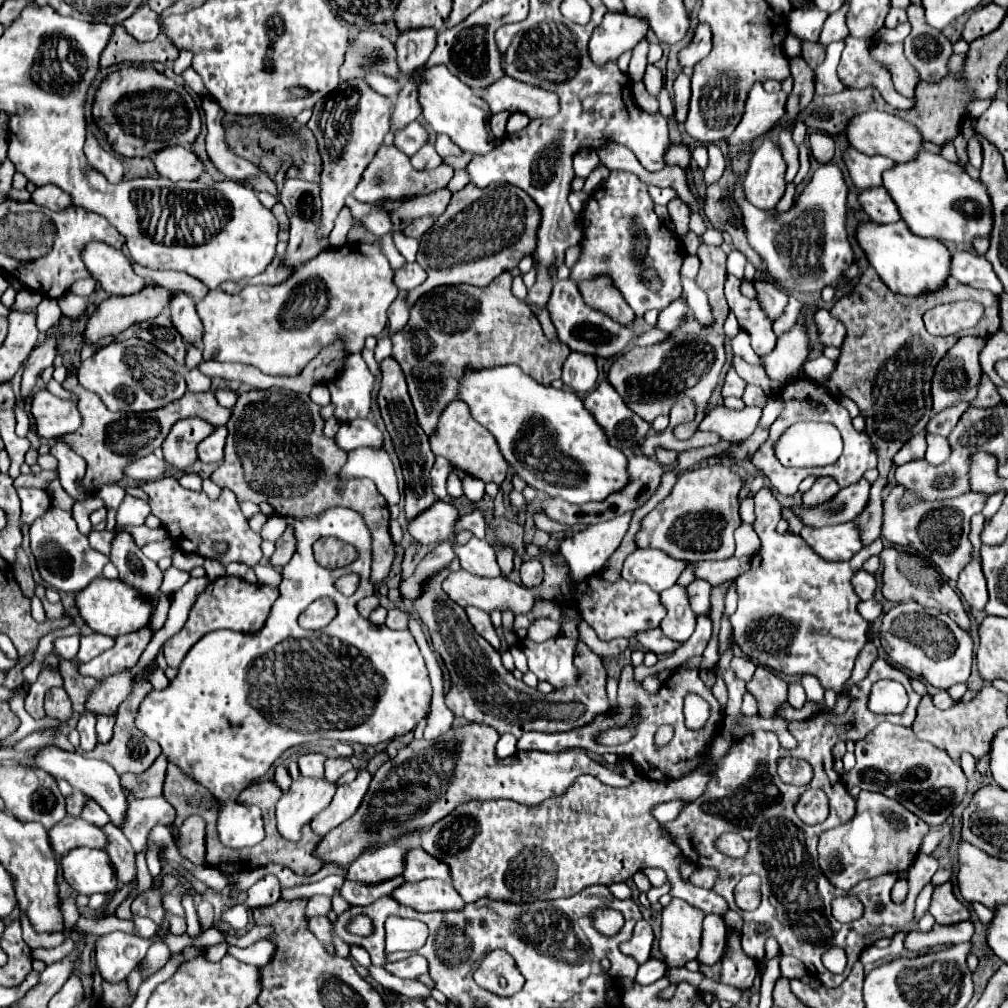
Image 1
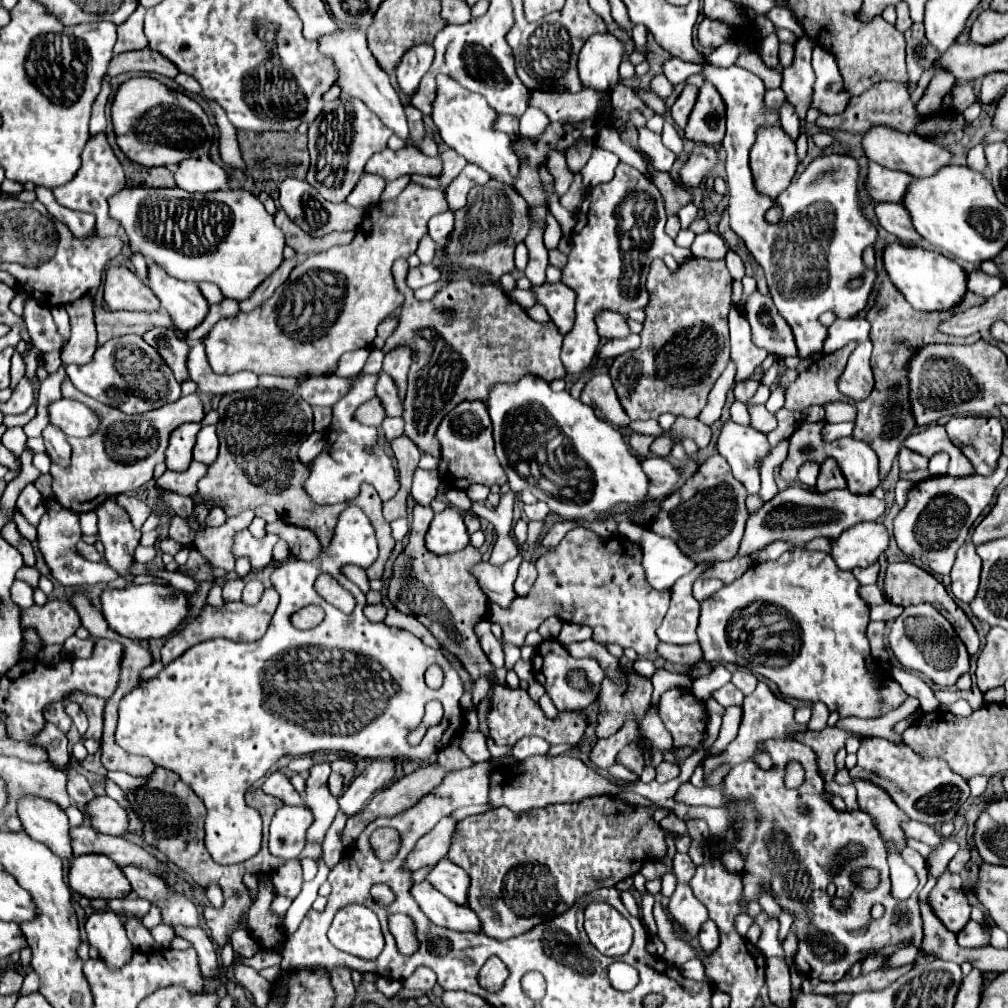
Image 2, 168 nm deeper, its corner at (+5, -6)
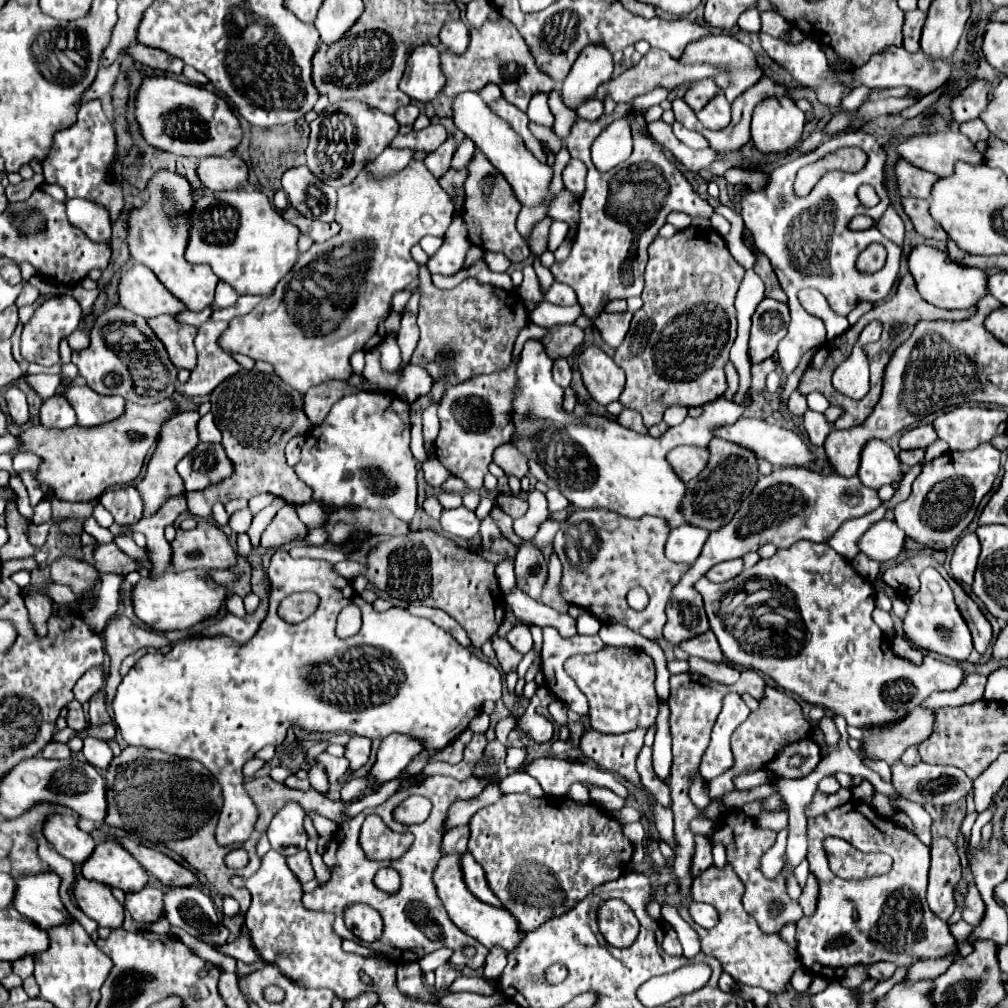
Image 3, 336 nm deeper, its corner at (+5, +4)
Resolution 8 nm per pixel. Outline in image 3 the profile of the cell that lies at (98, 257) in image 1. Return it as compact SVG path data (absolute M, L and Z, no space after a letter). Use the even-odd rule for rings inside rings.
M136 263L128 271L124 271L120 285L118 285L118 293L120 293L120 303L126 309L130 309L136 315L142 315L146 319L158 317L162 313L178 315L180 311L186 309L184 303L180 299L176 299L156 279L156 275L140 263Z

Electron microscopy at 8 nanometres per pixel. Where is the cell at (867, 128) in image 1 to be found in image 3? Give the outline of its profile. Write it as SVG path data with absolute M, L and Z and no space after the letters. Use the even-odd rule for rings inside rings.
M928 133L916 135L898 145L898 155L912 165L948 177L954 173L956 161L966 161L972 165L984 163L984 155L964 133ZM932 163L932 167L930 167Z

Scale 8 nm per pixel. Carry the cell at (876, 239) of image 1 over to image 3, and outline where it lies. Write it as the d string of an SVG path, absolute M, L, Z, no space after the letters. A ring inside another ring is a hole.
M918 245L908 257L908 269L916 279L920 295L940 307L940 309L970 309L988 293L988 275L976 267L966 267L948 257L948 253L938 251L928 245Z

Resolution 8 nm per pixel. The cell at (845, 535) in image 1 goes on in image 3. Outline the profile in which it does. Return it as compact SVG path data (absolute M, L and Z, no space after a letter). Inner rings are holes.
M880 519L862 535L862 539L858 541L858 547L862 549L862 553L882 563L904 555L906 553L904 543L906 543L906 533L898 529L894 521Z

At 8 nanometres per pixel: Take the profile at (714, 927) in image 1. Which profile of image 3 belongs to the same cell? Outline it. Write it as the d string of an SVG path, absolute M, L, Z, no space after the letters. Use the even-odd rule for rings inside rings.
M692 901L688 905L688 913L694 919L694 923L698 923L704 929L712 929L712 925L718 923L718 913L708 903L696 903L696 901Z

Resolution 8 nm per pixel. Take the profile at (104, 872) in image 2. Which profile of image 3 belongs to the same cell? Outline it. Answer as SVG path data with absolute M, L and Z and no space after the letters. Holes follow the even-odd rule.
M112 839L96 845L88 861L82 865L82 875L86 879L118 887L124 893L140 891L150 881L142 865L132 855L128 855L120 843Z

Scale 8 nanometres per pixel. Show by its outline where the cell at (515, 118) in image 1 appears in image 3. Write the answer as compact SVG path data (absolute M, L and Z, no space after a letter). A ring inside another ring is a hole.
M542 93L542 95L534 95L530 99L530 105L528 105L528 117L530 121L534 123L540 123L540 125L546 125L546 127L552 127L554 125L554 117L550 113L550 107L548 107L548 97Z

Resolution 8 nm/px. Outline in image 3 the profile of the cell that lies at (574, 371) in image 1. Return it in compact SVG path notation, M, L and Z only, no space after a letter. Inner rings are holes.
M632 103L616 105L616 109L610 115L602 115L596 121L586 121L586 119L578 117L578 121L570 129L570 135L564 139L564 145L568 147L572 157L576 157L588 165L588 177L586 177L586 193L580 197L580 207L582 207L580 209L580 225L576 231L576 239L574 239L570 257L566 261L556 261L550 267L550 271L556 281L566 283L576 291L578 303L584 307L584 315L596 319L608 301L628 299L628 297L642 293L644 267L648 261L646 249L658 235L658 229L666 223L666 215L670 211L684 211L688 215L712 215L714 209L708 205L706 199L702 199L694 191L694 187L690 185L690 181L682 173L682 169L662 153L662 145L656 139L652 139L652 135L648 133L648 121L644 119L644 113L634 113ZM620 117L628 119L632 125L634 151L632 151L630 159L620 163L616 169L598 173L598 169L590 161L590 145L603 129Z

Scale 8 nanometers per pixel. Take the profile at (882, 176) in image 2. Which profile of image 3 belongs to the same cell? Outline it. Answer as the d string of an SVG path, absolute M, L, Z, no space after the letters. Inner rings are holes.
M900 159L896 165L896 177L898 177L898 191L902 197L920 197L920 199L930 199L932 185L936 179L940 179L920 167L914 167L904 159Z

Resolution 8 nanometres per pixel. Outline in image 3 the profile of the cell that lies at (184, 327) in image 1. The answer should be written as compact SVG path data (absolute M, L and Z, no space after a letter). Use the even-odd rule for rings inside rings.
M162 169L146 185L146 199L142 207L132 209L128 217L128 247L136 263L154 271L164 287L170 289L190 311L202 311L214 305L214 289L218 277L208 265L192 265L184 259L184 251L190 237L190 217L194 211L194 189L190 181L176 173Z

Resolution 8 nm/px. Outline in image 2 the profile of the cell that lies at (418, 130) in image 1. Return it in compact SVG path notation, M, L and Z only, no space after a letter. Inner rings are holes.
M342 29L336 35L322 37L320 51L336 61L340 71L338 83L342 91L348 93L350 97L362 99L368 105L368 109L372 109L380 117L380 121L394 131L394 135L398 135L402 141L408 141L408 125L406 125L406 115L404 115L398 91L392 87L388 75L378 67L376 59L372 59L372 53L366 45L366 35L360 29Z

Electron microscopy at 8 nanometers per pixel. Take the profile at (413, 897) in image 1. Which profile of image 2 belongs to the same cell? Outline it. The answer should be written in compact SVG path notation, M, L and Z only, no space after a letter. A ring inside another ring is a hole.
M426 881L412 885L410 895L418 903L418 907L426 913L426 917L436 925L456 929L456 931L480 931L482 929L476 913L470 907L452 903L446 895L436 891Z

